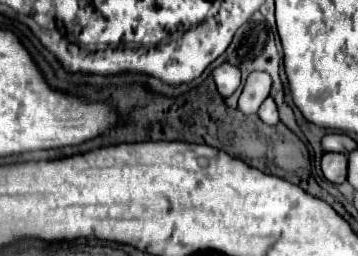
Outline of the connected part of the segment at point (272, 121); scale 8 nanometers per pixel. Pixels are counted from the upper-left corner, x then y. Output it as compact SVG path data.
M266 97L266 101L258 109L258 115L268 125L276 125L278 123L278 109L276 109L276 103L274 103L272 97Z

